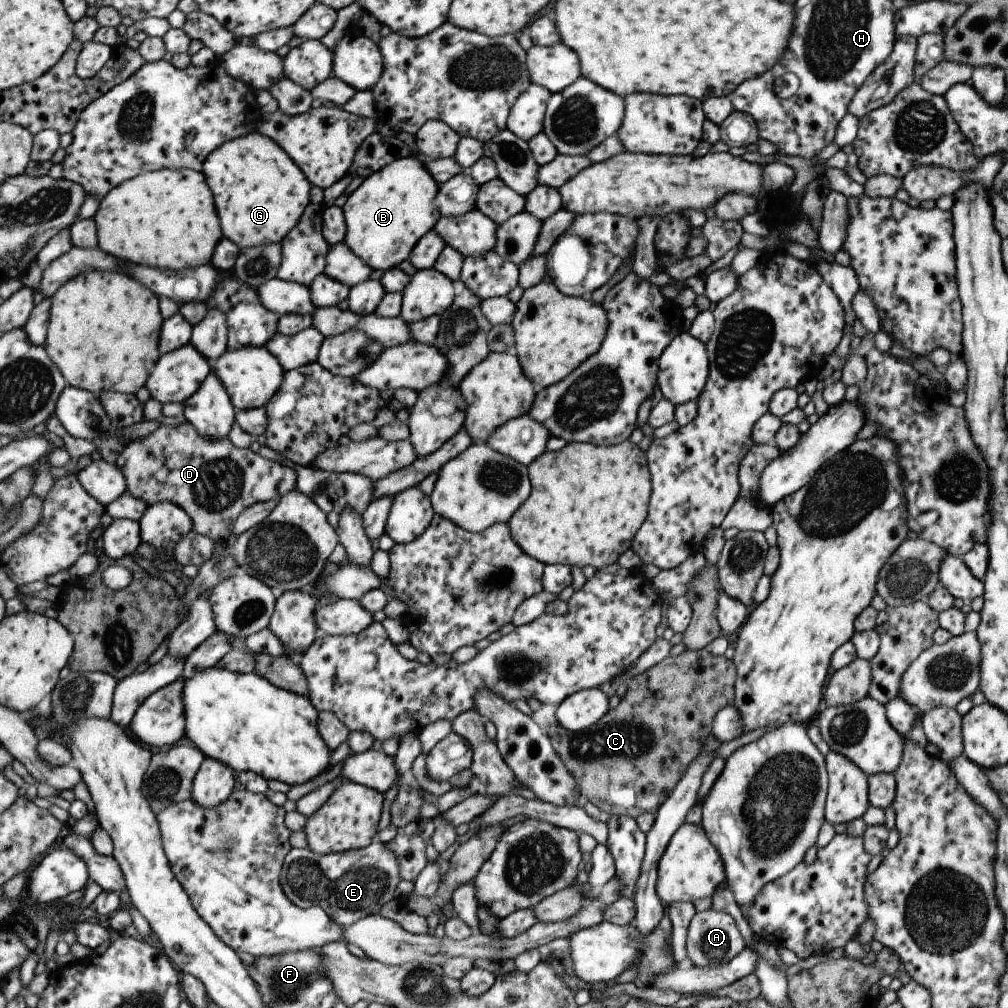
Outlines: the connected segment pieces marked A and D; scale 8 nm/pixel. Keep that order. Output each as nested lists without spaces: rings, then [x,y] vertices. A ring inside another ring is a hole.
[[[710,909],[696,912],[687,924],[686,932],[685,954],[691,962],[691,966],[697,966],[697,968],[727,964],[729,959],[737,956],[744,948],[743,938],[739,934],[733,918],[725,912]]]
[[[186,421],[178,426],[161,425],[145,438],[127,441],[117,454],[114,465],[121,472],[125,480],[125,490],[130,496],[146,505],[167,500],[179,506],[191,520],[192,531],[207,536],[211,542],[222,546],[228,545],[235,538],[234,534],[231,534],[231,526],[246,507],[287,494],[289,490],[294,489],[296,480],[293,468],[265,460],[249,448],[235,448],[228,438],[201,438]]]

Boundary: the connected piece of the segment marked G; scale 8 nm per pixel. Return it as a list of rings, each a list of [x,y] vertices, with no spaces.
[[[256,130],[219,146],[213,150],[201,164],[201,174],[211,192],[213,208],[219,220],[222,237],[231,240],[238,249],[279,243],[297,224],[305,206],[309,203],[311,185],[289,158],[271,138],[259,134]]]

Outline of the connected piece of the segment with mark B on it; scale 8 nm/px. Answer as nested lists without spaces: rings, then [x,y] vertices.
[[[401,158],[365,177],[360,186],[347,196],[341,211],[345,220],[343,244],[371,270],[393,269],[409,258],[417,240],[433,229],[440,214],[433,202],[437,194],[437,182],[423,168],[422,158]]]

